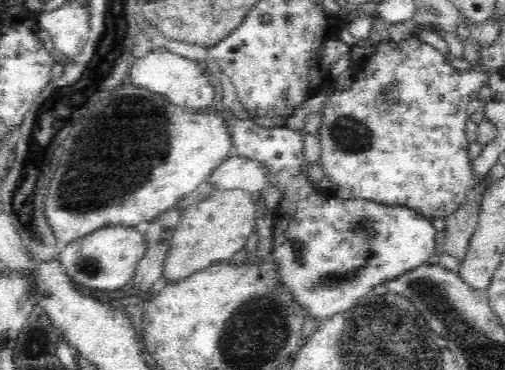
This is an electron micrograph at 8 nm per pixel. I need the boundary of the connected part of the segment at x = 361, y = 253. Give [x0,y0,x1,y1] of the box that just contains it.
[224,116,435,321]

